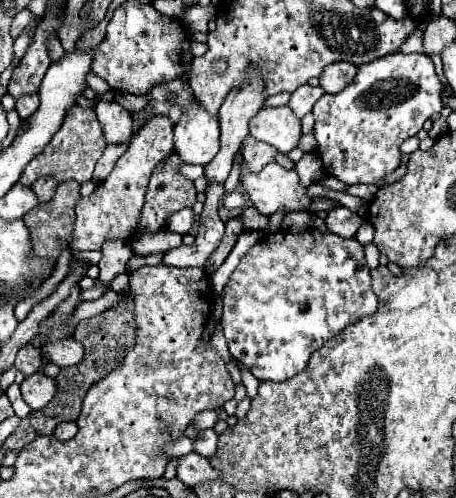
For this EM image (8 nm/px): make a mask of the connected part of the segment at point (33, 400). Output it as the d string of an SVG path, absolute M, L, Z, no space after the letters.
M33 374L29 378L23 380L21 384L21 394L23 400L33 408L33 410L41 410L45 408L53 396L57 392L57 384L53 378L43 376L43 374Z

